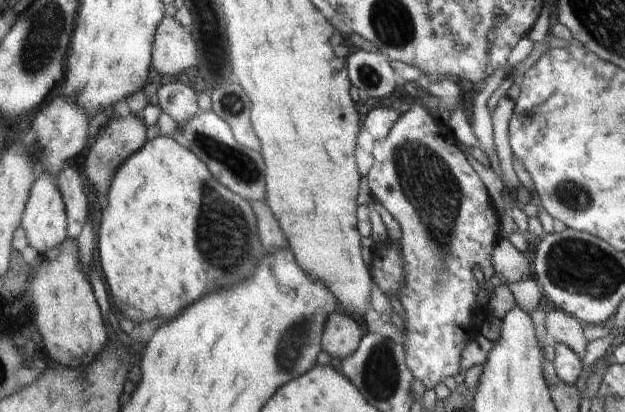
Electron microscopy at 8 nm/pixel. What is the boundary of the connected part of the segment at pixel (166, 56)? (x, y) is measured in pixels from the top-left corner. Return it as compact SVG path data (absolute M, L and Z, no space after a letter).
M166 17L156 36L154 68L163 75L177 75L197 65L197 53L191 33L175 21Z

